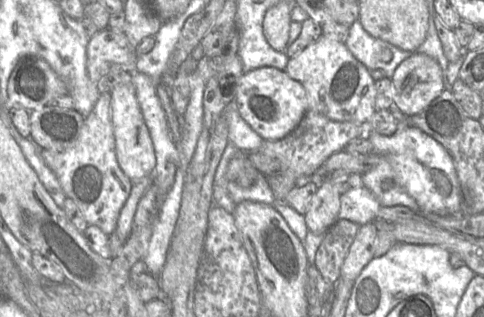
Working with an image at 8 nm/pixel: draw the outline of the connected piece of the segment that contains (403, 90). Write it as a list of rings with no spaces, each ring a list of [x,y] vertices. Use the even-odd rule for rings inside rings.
[[[413,54],[403,60],[391,82],[394,108],[405,116],[420,113],[444,90],[440,65],[425,54]]]

